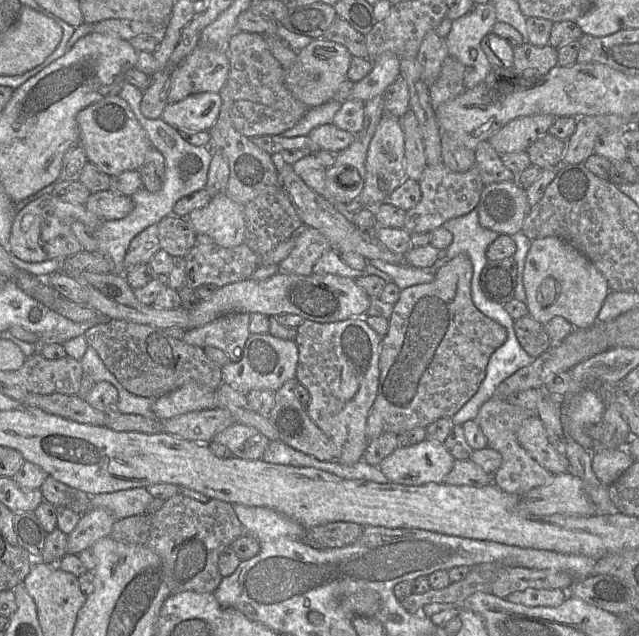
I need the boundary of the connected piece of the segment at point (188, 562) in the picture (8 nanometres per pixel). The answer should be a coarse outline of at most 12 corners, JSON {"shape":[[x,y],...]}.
{"shape":[[177,494],[109,537],[162,560],[170,594],[214,593],[247,535],[232,504]]}

